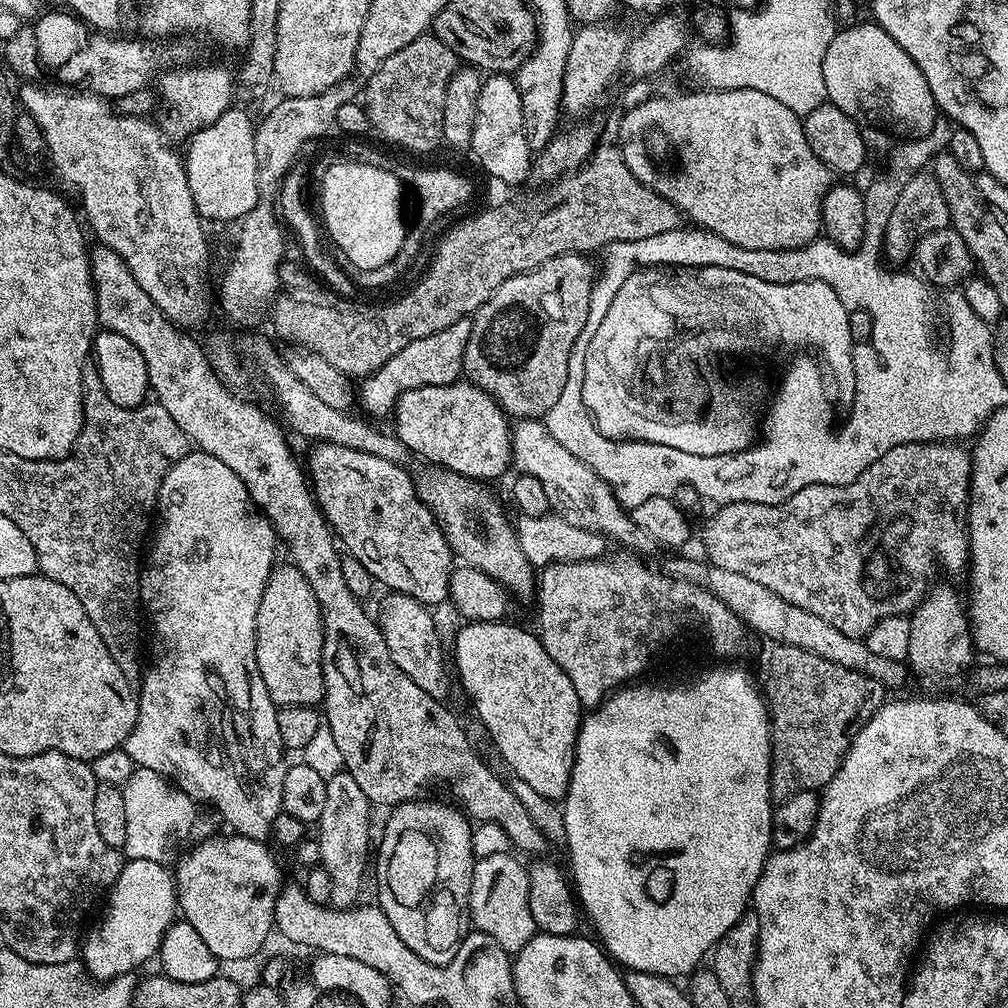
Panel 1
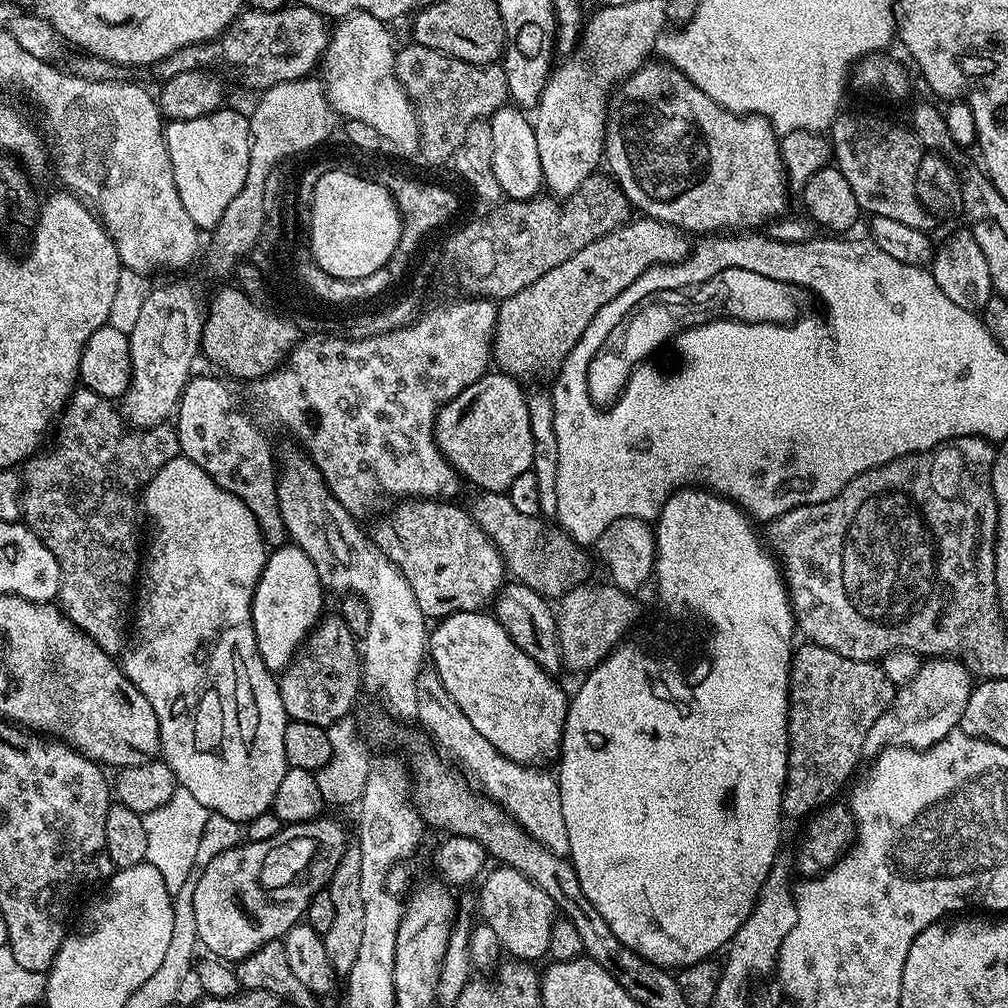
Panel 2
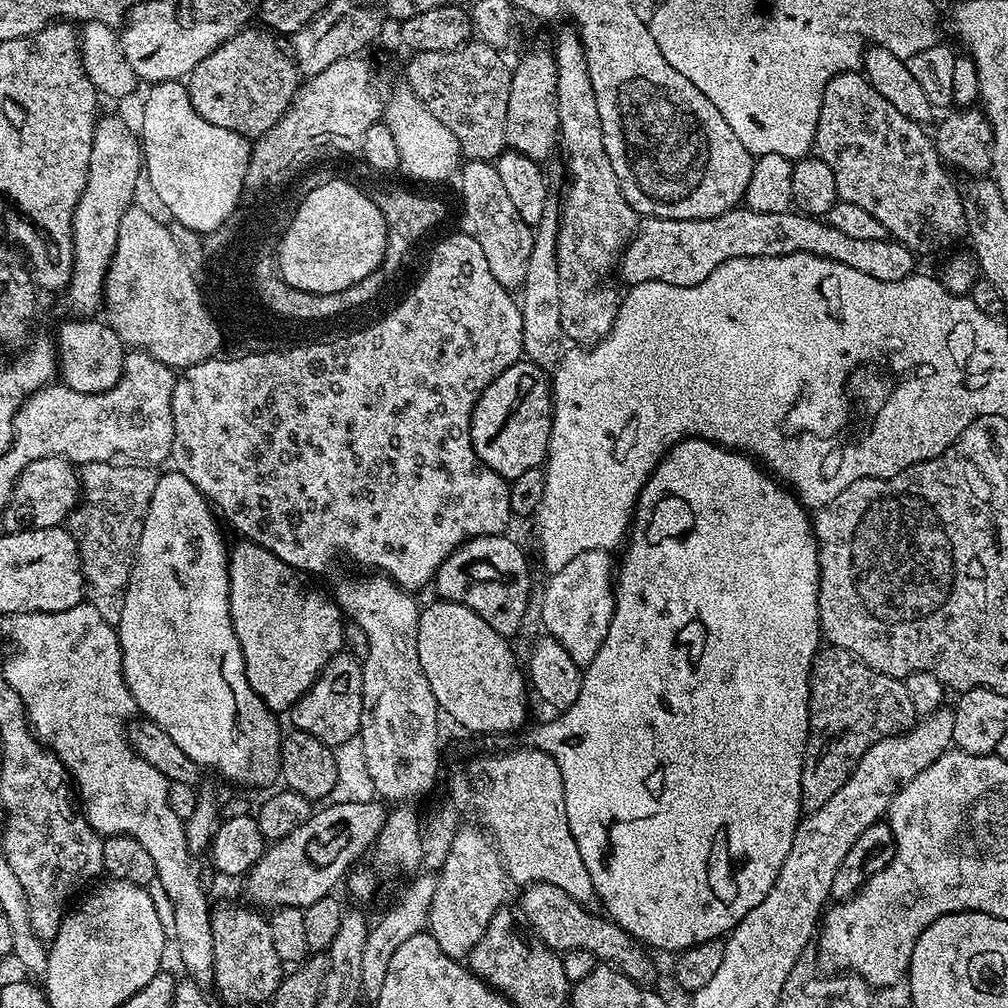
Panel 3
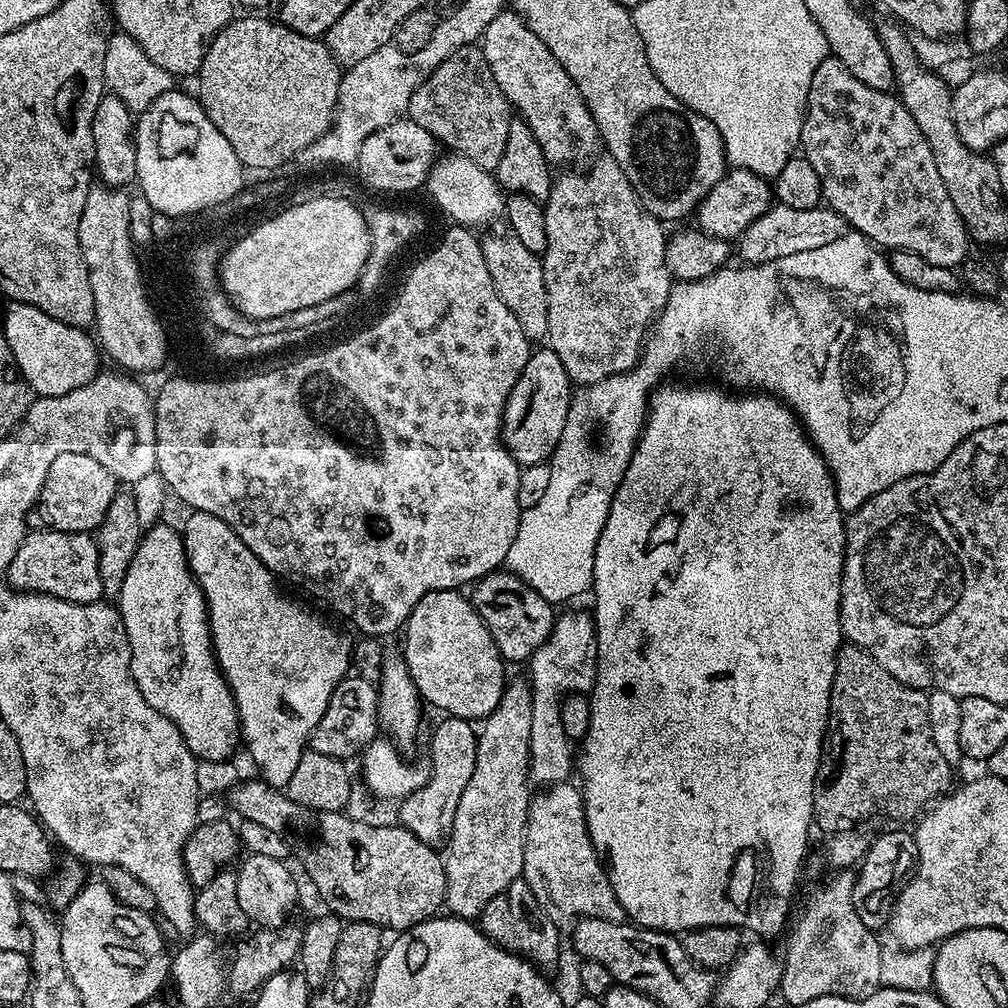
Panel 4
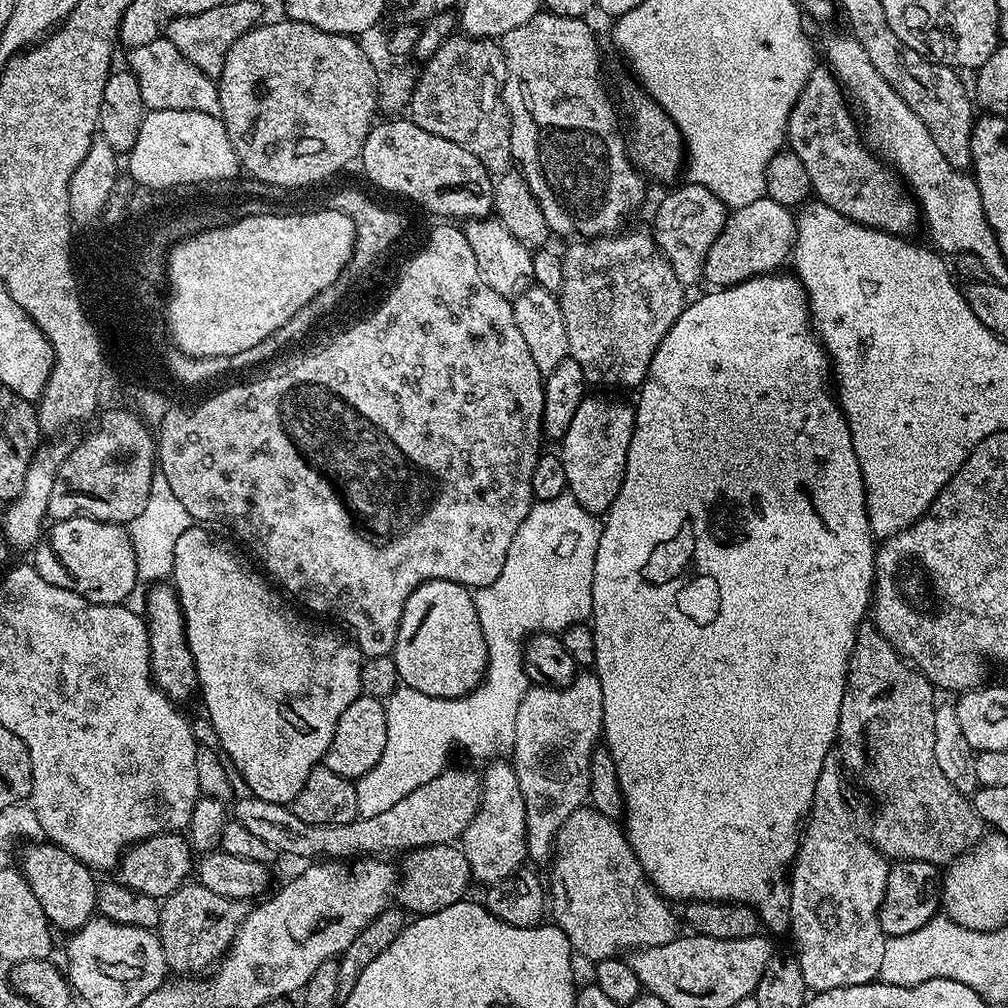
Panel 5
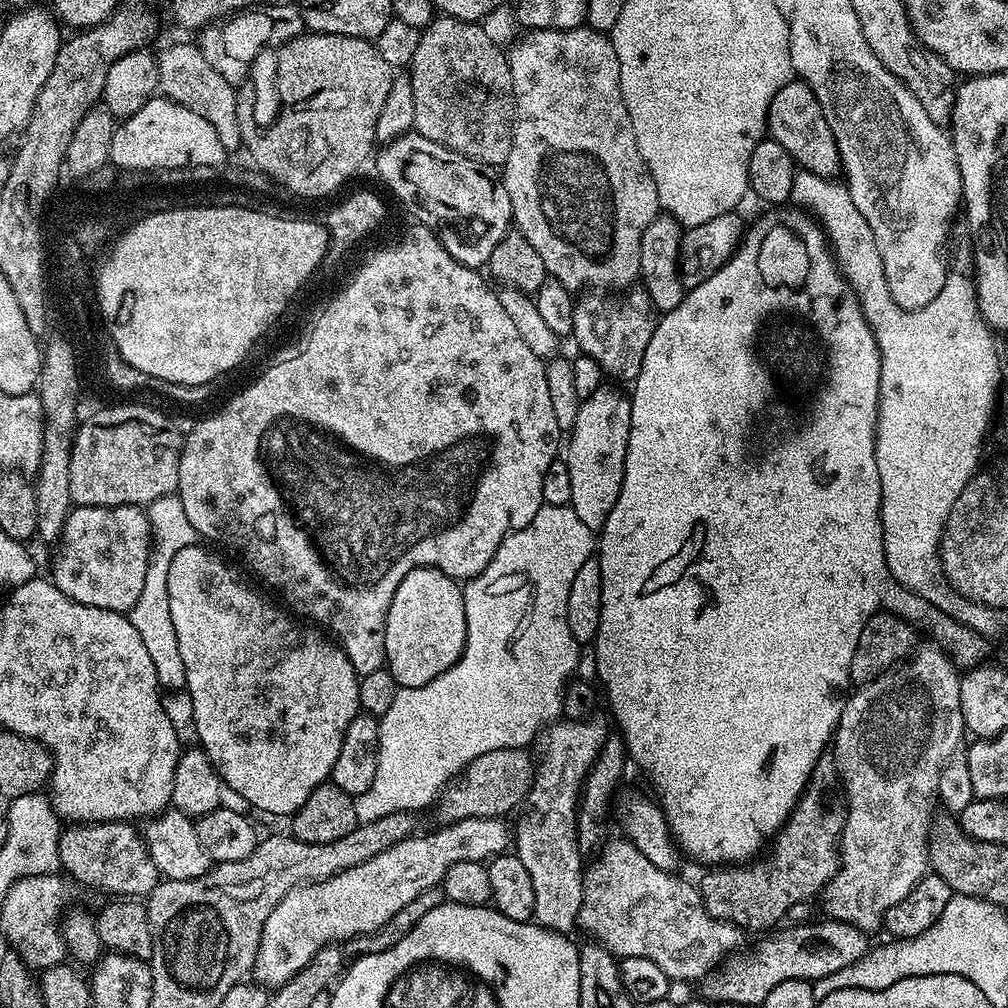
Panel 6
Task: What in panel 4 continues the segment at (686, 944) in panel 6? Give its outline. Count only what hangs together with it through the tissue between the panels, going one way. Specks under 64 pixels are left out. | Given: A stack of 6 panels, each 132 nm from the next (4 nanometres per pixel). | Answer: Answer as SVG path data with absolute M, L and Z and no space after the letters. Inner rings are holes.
M554 784L541 791L544 792L541 796L531 797L528 805L528 825L524 831L522 879L534 892L536 901L548 909L551 920L572 922L579 917L589 916L623 921L624 911L610 886L604 862L594 850L588 833L583 791L573 784Z

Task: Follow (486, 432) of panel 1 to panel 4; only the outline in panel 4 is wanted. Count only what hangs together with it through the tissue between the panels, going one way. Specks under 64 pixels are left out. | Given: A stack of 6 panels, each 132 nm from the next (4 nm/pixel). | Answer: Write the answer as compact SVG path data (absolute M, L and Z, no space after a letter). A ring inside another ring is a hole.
M540 347L529 355L514 390L510 390L510 398L504 407L504 423L500 425L500 435L508 453L521 466L551 461L572 408L574 385L566 374L566 366L562 366L562 358L558 358L552 348Z

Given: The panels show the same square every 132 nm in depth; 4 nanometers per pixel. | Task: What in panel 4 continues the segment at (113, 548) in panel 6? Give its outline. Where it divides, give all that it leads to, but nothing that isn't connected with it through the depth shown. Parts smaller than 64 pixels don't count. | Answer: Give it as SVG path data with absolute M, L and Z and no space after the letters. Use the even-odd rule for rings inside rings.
M29 531L18 546L18 554L14 554L14 562L10 562L6 580L19 592L38 592L75 604L95 604L104 596L100 551L87 532Z

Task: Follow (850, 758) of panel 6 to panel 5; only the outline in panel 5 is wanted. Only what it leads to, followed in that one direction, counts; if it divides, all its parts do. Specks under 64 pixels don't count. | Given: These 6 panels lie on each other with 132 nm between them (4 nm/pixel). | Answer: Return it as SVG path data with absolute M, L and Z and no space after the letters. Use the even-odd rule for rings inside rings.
M828 755L822 774L818 774L818 786L814 786L812 807L790 869L790 936L796 939L794 956L802 966L802 978L806 978L806 986L813 993L873 983L879 977L885 955L880 903L886 894L890 860L876 849L871 839L864 837L863 840L856 833L856 824L848 813L848 800L844 797L843 775L841 761L835 755Z

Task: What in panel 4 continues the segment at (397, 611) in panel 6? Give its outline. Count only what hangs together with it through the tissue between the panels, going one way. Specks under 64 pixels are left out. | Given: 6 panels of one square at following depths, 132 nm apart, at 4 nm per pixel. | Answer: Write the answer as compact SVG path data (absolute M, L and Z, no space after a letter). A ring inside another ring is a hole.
M456 590L431 592L420 599L402 629L402 655L410 670L410 678L414 678L414 686L420 691L421 701L428 703L429 700L434 707L441 708L441 713L469 722L480 722L500 705L506 683L506 661L501 656L500 648L494 642L490 630L472 607L471 599L467 595L460 595L464 594Z

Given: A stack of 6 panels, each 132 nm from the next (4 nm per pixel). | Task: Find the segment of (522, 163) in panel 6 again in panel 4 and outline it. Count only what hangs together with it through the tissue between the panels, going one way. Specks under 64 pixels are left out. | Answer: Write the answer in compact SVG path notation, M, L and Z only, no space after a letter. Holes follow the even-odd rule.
M500 12L498 18L494 18L490 26L486 26L482 47L490 66L490 74L494 74L494 82L498 82L502 94L518 113L519 119L525 120L534 138L538 138L538 146L542 146L542 154L549 165L572 166L575 165L572 164L575 160L587 161L597 151L595 148L601 147L596 119L590 114L578 86L570 78L562 62L558 62L558 58L550 54L546 42L542 42L542 38L538 38L538 34L530 30L519 12Z

